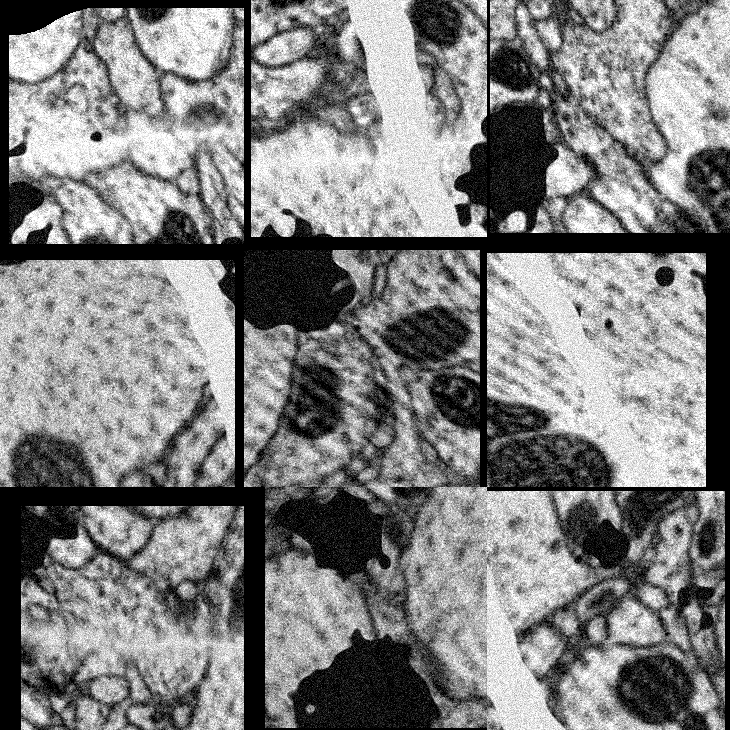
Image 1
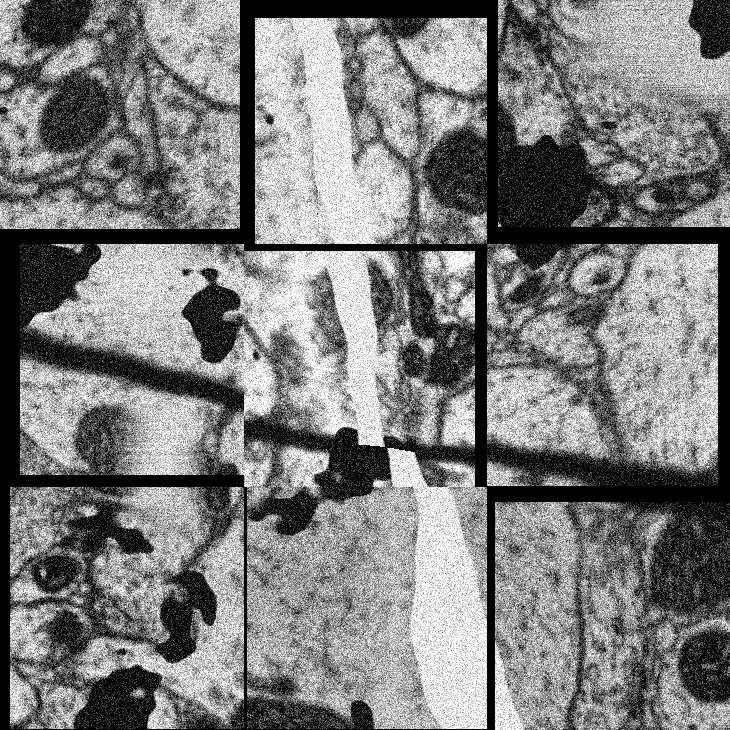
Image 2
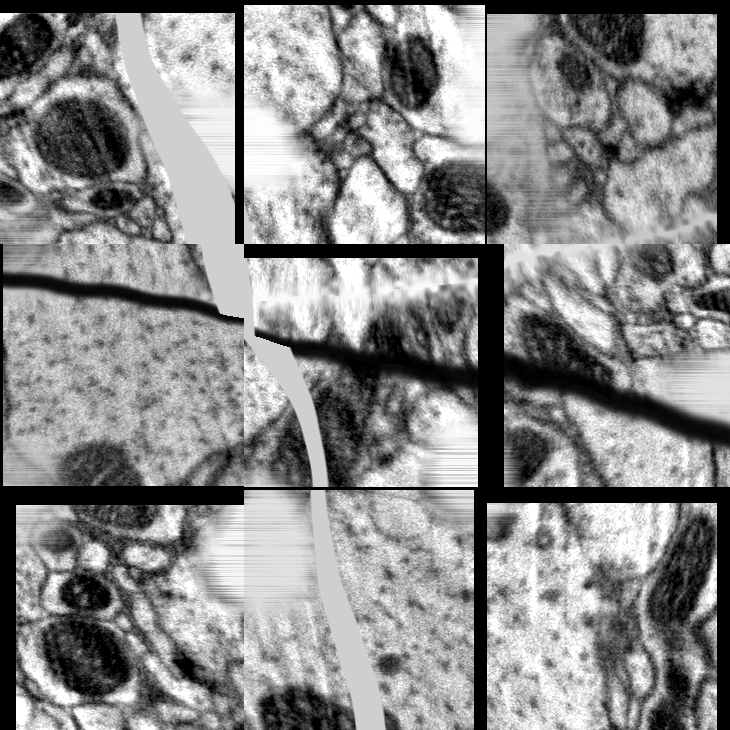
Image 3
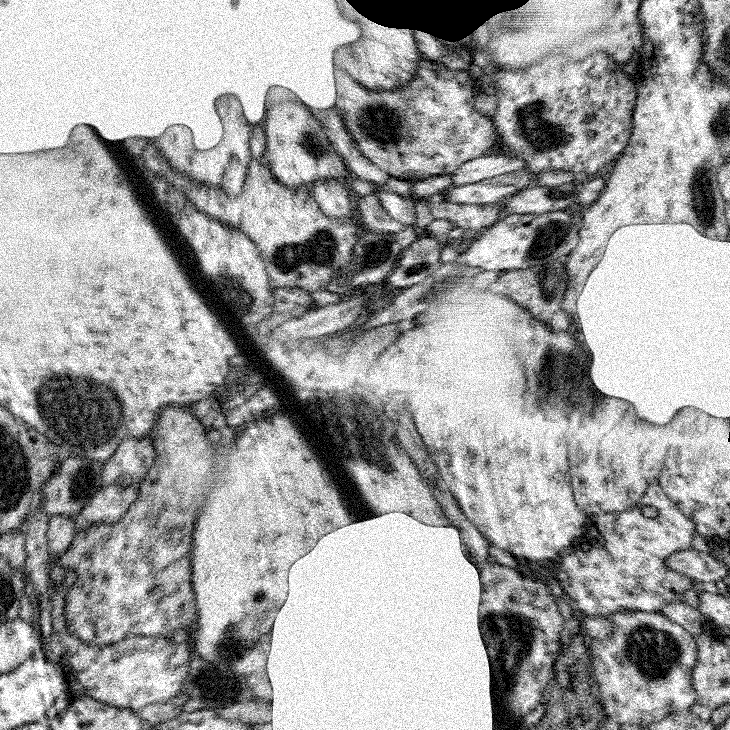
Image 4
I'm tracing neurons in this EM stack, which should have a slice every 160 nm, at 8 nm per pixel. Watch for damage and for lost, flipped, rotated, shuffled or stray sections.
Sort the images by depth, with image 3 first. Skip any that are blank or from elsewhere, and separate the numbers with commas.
3, 2, 1, 4

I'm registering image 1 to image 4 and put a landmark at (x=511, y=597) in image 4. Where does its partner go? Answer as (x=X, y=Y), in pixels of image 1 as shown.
(x=312, y=337)

